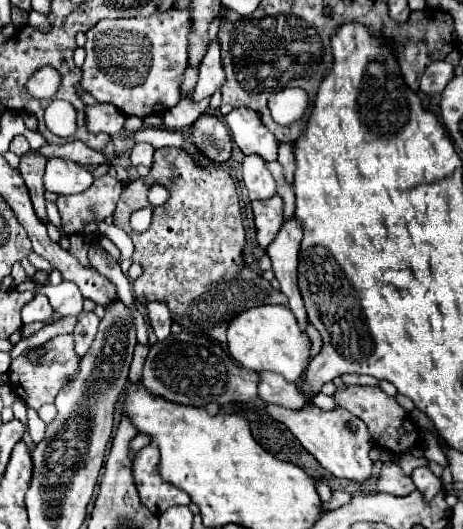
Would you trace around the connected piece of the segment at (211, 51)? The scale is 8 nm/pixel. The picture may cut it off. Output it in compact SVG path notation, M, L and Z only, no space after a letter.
M214 39L208 47L206 57L198 65L198 83L188 95L188 99L198 103L206 97L212 97L216 91L222 91L224 83L226 83L226 75L224 75L224 65L220 59L220 45L218 45L218 39Z

